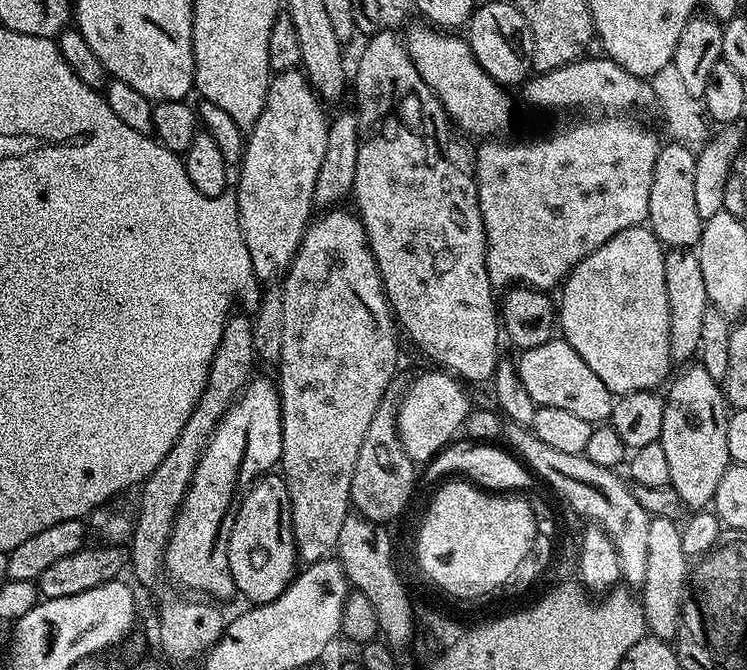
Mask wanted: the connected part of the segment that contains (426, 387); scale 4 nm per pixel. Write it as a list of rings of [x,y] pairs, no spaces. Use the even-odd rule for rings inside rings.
[[[447,370],[432,371],[436,372],[424,372],[413,382],[412,389],[399,398],[396,409],[397,434],[401,444],[410,459],[420,466],[428,464],[457,439],[474,407],[473,401],[468,401],[468,392],[464,389],[467,387],[457,377]]]

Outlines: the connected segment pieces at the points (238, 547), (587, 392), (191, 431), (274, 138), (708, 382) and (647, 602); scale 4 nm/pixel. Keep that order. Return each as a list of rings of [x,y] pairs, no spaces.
[[[265,474],[255,481],[245,491],[240,508],[236,511],[234,526],[230,530],[228,539],[228,565],[232,581],[239,595],[252,600],[253,605],[265,604],[274,598],[278,598],[288,589],[288,583],[294,579],[298,571],[298,557],[296,543],[292,533],[292,511],[290,510],[290,498],[286,490],[286,482],[283,475]]]
[[[553,338],[542,342],[537,348],[525,348],[516,360],[518,378],[538,406],[559,406],[577,418],[586,418],[586,422],[595,425],[611,417],[614,397],[612,391],[582,362],[578,350],[570,346],[563,338]]]
[[[229,315],[226,326],[222,330],[222,342],[218,342],[218,350],[214,350],[214,358],[210,362],[210,370],[206,378],[206,386],[202,390],[202,398],[196,408],[186,418],[186,426],[182,426],[182,434],[178,434],[178,442],[170,446],[170,454],[158,462],[158,466],[144,481],[140,492],[140,513],[134,516],[134,527],[130,537],[130,572],[137,576],[146,587],[152,588],[165,575],[164,551],[176,521],[180,504],[184,500],[186,490],[192,481],[194,470],[198,466],[198,458],[208,444],[208,437],[216,429],[216,423],[226,414],[226,410],[248,385],[254,375],[252,363],[258,357],[254,350],[254,334],[252,320],[249,317]]]
[[[299,67],[277,72],[268,81],[266,106],[258,122],[247,133],[244,159],[239,165],[240,185],[235,185],[240,225],[246,246],[250,250],[250,262],[257,281],[272,282],[283,277],[292,265],[292,259],[300,248],[310,221],[314,216],[314,186],[318,182],[318,169],[322,167],[322,154],[326,154],[326,134],[329,117],[324,116],[325,105],[312,88],[312,83]]]
[[[699,362],[693,363],[676,381],[673,379],[667,385],[668,392],[664,396],[664,413],[662,414],[662,434],[658,443],[666,454],[670,469],[670,484],[682,498],[685,509],[704,510],[715,501],[718,482],[722,482],[722,474],[729,466],[728,451],[726,450],[726,422],[730,415],[725,393],[721,385]]]
[[[651,517],[646,538],[646,578],[638,588],[640,608],[644,612],[644,626],[660,640],[675,641],[680,625],[680,604],[684,600],[690,557],[682,554],[680,524],[670,518]]]

